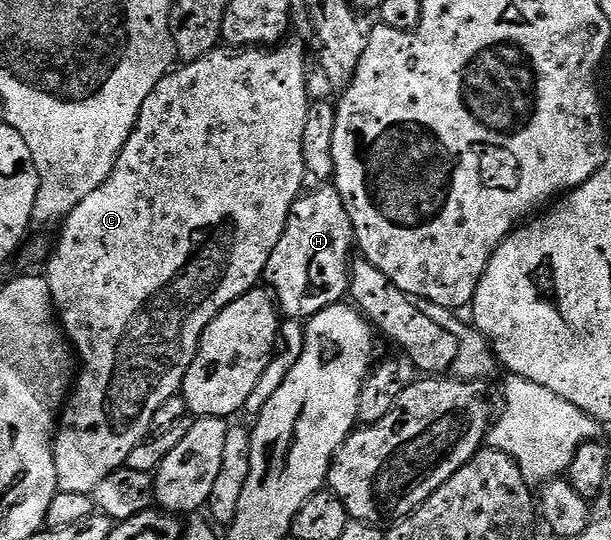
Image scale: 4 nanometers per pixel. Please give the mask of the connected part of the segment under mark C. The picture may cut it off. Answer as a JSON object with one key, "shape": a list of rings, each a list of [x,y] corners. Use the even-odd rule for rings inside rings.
{"shape":[[[288,41],[286,44],[280,44],[274,48],[216,48],[209,51],[205,56],[201,56],[196,62],[189,62],[172,69],[159,81],[157,88],[153,88],[153,92],[149,92],[149,100],[145,100],[145,104],[141,108],[135,130],[129,136],[125,148],[121,148],[121,152],[115,161],[113,172],[105,180],[105,184],[101,184],[101,188],[97,188],[97,192],[89,192],[89,196],[85,196],[85,200],[81,200],[81,204],[77,204],[77,208],[73,208],[62,223],[62,226],[64,225],[63,235],[60,236],[59,243],[57,241],[54,243],[53,253],[45,266],[45,269],[47,269],[45,277],[51,289],[51,299],[55,301],[57,317],[73,347],[74,353],[77,355],[78,361],[81,363],[81,369],[78,371],[73,393],[68,397],[61,411],[61,417],[57,423],[57,433],[53,439],[59,490],[91,494],[97,488],[97,484],[101,484],[101,480],[105,480],[105,476],[109,476],[114,470],[120,470],[122,466],[127,464],[129,452],[133,452],[133,448],[137,448],[137,444],[148,437],[151,421],[157,412],[157,408],[161,408],[161,404],[165,404],[165,400],[169,400],[169,396],[182,391],[183,381],[189,372],[189,364],[193,364],[193,356],[197,352],[199,341],[205,332],[205,328],[209,328],[212,320],[230,302],[237,300],[248,290],[256,289],[257,283],[262,279],[263,269],[269,264],[269,256],[273,256],[273,250],[277,248],[277,240],[281,240],[281,236],[285,232],[285,224],[288,216],[291,215],[293,204],[305,190],[303,184],[303,177],[305,176],[303,137],[305,136],[305,120],[307,119],[307,107],[309,105],[309,97],[307,98],[307,54],[298,46],[298,44],[300,45],[298,41],[295,41],[296,43],[290,42]]]}

